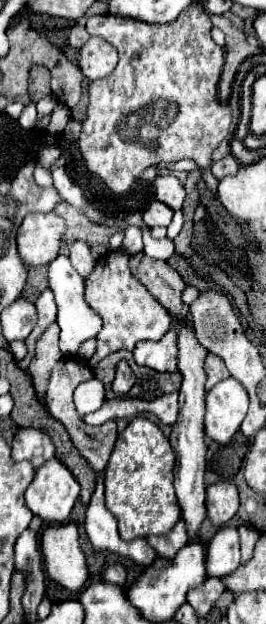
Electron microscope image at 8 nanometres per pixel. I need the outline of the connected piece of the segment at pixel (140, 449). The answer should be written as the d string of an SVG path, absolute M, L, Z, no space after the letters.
M135 418L115 440L115 448L105 466L105 506L119 522L123 540L147 538L151 534L167 534L181 520L177 496L173 488L175 454L161 428L147 420Z

